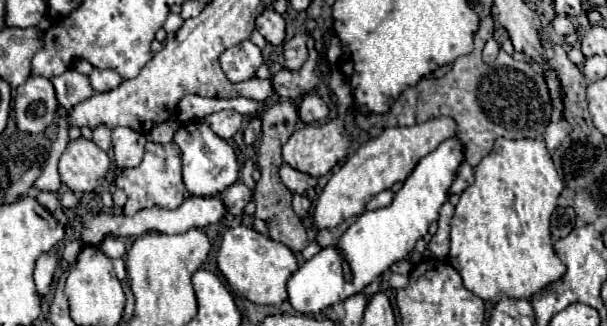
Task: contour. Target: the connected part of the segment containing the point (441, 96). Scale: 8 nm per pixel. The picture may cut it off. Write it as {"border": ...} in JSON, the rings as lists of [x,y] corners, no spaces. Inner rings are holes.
{"border":[[[484,17],[480,29],[474,37],[474,51],[456,59],[452,69],[440,77],[426,77],[416,87],[410,87],[393,103],[385,114],[356,115],[356,125],[364,131],[370,127],[411,126],[422,123],[422,113],[426,117],[448,115],[460,125],[460,141],[464,145],[464,155],[470,167],[476,167],[484,155],[488,155],[498,137],[506,139],[540,139],[550,123],[552,101],[548,85],[542,73],[536,75],[534,67],[526,61],[516,61],[504,49],[500,49],[498,59],[492,65],[482,61],[482,45],[492,37],[494,21]],[[532,67],[532,73],[530,73]]]}

